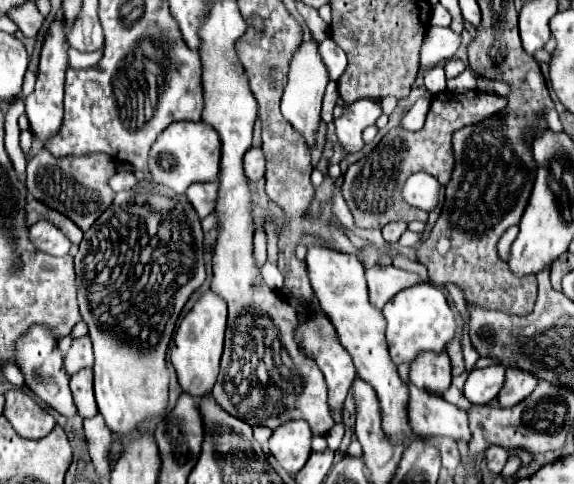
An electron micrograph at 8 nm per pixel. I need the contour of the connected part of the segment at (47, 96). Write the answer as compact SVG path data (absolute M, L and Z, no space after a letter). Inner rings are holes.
M55 19L53 25L49 27L49 33L47 33L43 49L41 49L41 63L39 63L35 91L29 97L25 97L25 115L29 119L37 147L45 147L45 143L57 135L59 125L63 121L65 69L67 69L67 33L63 31L63 23L59 23L59 19Z

